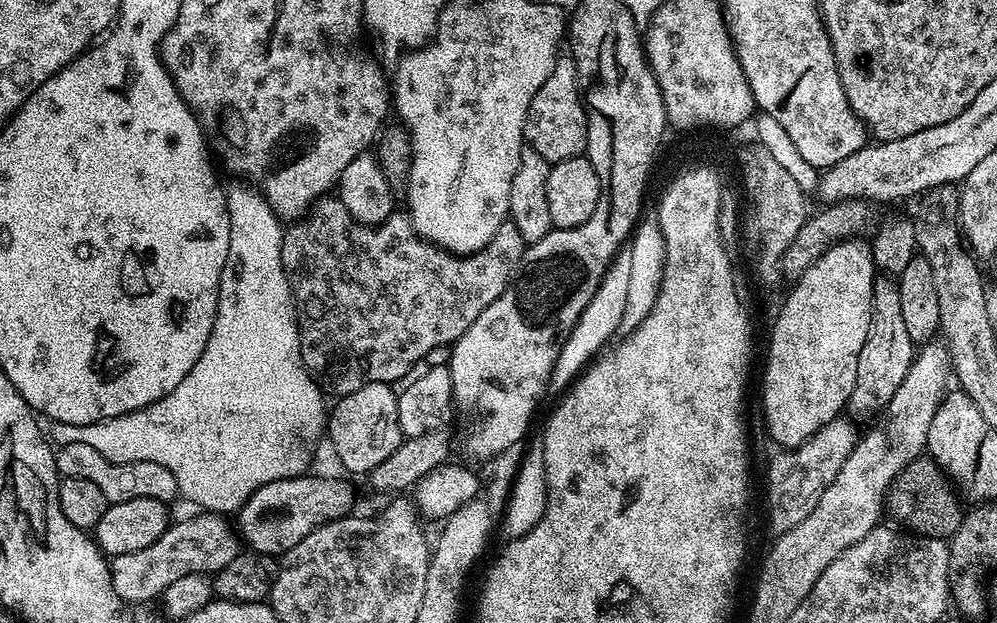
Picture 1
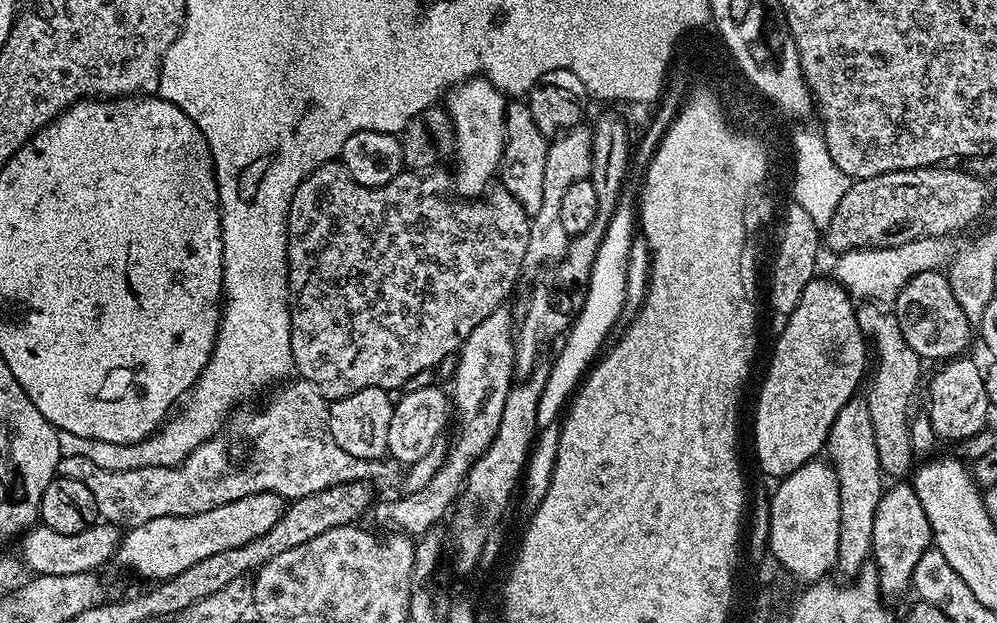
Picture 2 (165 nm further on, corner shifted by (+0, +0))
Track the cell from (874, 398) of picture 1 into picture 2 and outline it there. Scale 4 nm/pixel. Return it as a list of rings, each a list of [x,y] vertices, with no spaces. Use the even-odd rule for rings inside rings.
[[[863,395],[853,396],[846,406],[842,406],[842,410],[838,410],[838,418],[834,418],[834,426],[828,435],[826,456],[836,469],[840,491],[840,529],[835,571],[854,578],[869,563],[872,555],[875,512],[886,491],[886,477],[878,462],[878,446],[874,446],[874,422],[870,420],[870,406]]]

